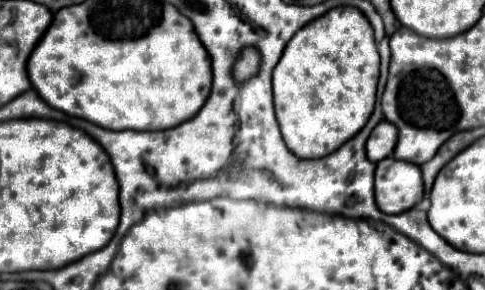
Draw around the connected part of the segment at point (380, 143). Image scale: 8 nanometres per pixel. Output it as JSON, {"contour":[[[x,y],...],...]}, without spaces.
{"contour":[[[381,120],[373,128],[373,132],[367,140],[367,158],[371,162],[377,162],[377,160],[391,156],[395,142],[397,142],[397,128],[393,124],[389,124],[387,120]]]}

